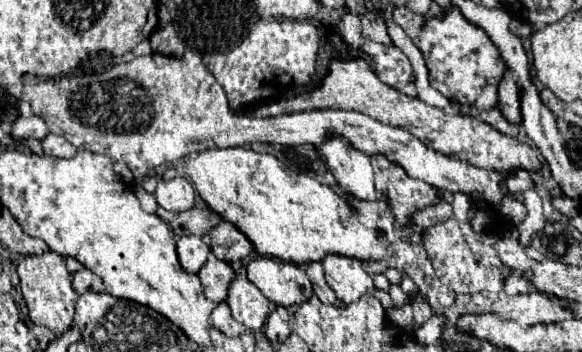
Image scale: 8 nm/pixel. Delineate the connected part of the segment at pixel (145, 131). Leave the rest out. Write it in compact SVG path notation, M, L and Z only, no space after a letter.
M154 52L116 64L102 74L50 78L38 84L26 84L22 96L30 100L34 114L44 118L52 134L64 136L78 150L108 154L114 160L126 162L136 180L142 180L152 168L164 162L176 164L184 156L208 148L250 146L254 142L320 146L326 138L334 136L344 138L368 156L386 156L402 166L410 178L424 180L438 190L450 194L464 192L466 196L478 194L482 200L494 204L512 224L520 224L526 216L526 206L502 192L504 176L500 172L484 170L460 158L436 152L408 130L382 124L366 114L328 108L270 118L234 114L230 112L222 86L204 68L196 52L186 52L182 58Z

